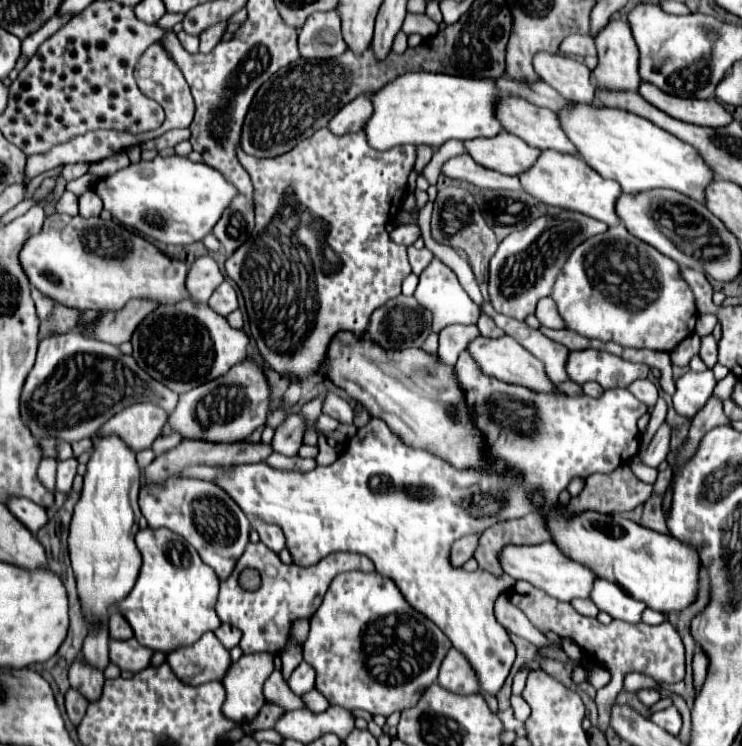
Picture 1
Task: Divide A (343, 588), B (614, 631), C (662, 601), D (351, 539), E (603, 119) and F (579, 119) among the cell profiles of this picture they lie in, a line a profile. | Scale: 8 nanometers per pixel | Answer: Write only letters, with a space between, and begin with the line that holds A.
A
B
C
D
E F

